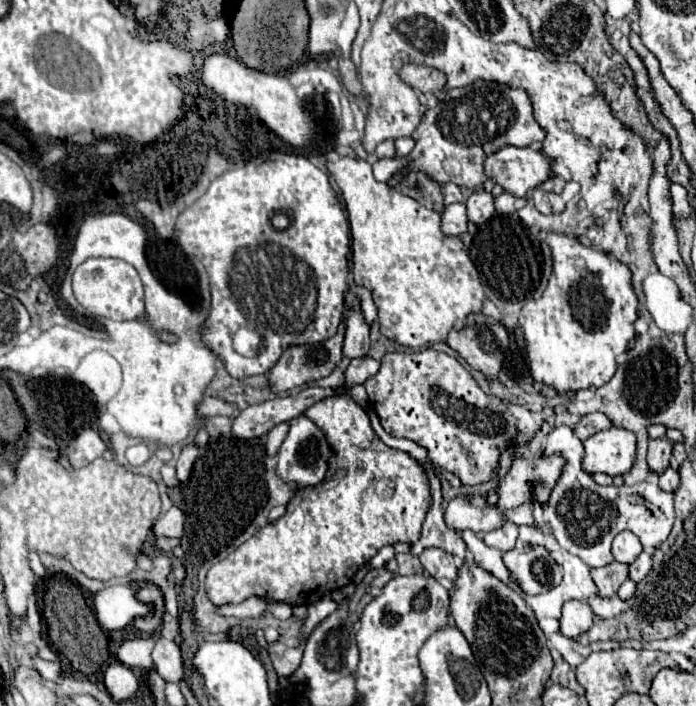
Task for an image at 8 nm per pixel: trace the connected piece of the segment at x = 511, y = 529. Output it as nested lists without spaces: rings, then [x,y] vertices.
[[[505,522],[501,528],[483,534],[483,542],[501,552],[511,550],[515,546],[515,540],[517,540],[517,526],[513,522]]]

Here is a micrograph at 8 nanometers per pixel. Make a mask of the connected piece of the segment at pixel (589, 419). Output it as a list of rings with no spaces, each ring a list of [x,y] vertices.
[[[595,412],[595,414],[583,416],[583,418],[575,424],[573,434],[575,434],[579,440],[585,440],[587,436],[591,436],[591,434],[595,434],[595,432],[601,432],[601,430],[607,430],[607,428],[611,428],[611,426],[613,426],[613,424],[607,420],[607,416]]]

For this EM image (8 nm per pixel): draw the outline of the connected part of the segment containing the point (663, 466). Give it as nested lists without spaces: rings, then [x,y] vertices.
[[[667,438],[649,440],[647,464],[649,464],[649,470],[651,470],[651,472],[661,474],[663,470],[667,470],[669,460],[671,460],[671,448],[673,448],[673,444],[671,444]]]

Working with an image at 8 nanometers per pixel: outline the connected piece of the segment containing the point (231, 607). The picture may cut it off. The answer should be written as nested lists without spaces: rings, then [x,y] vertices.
[[[249,596],[241,604],[227,604],[219,608],[219,614],[237,618],[259,618],[263,612],[265,612],[265,600],[259,596]]]

